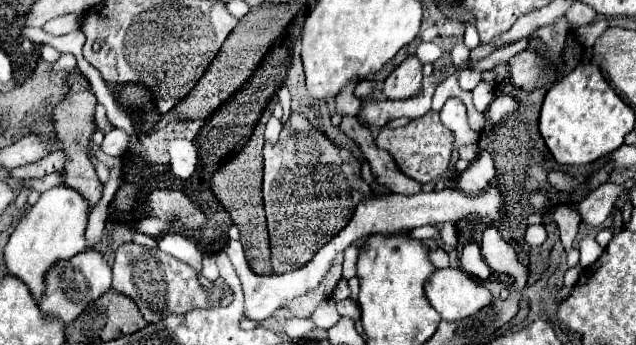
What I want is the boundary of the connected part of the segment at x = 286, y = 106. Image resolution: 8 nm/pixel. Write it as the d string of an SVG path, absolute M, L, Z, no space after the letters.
M282 85L282 87L277 90L276 96L279 99L279 103L283 107L284 115L281 121L282 123L285 123L289 119L291 113L291 97L286 85Z

